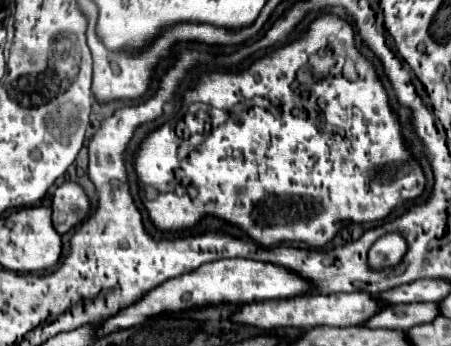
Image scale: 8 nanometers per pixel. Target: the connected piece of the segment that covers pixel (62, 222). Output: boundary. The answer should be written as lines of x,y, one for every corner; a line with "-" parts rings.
64,182
52,196
52,224
56,232
66,234
78,226
90,210
88,196
76,182

